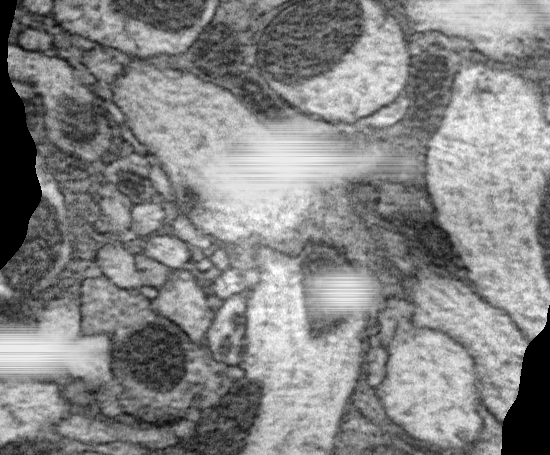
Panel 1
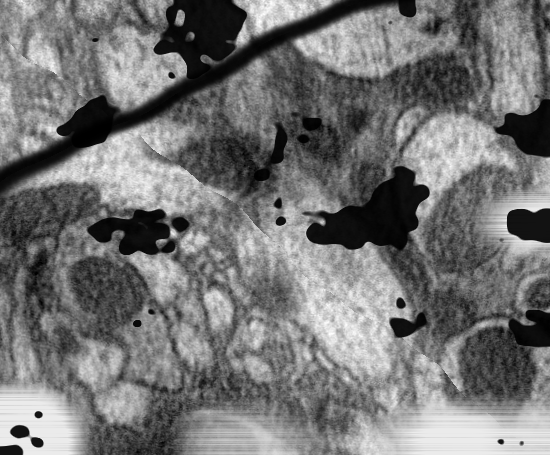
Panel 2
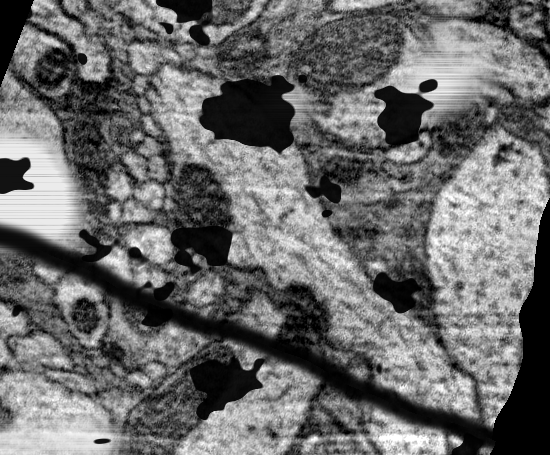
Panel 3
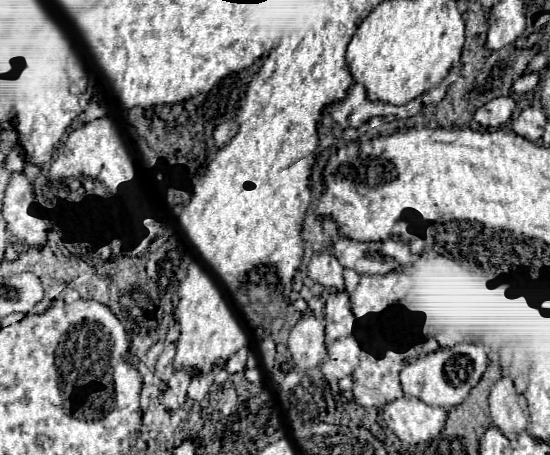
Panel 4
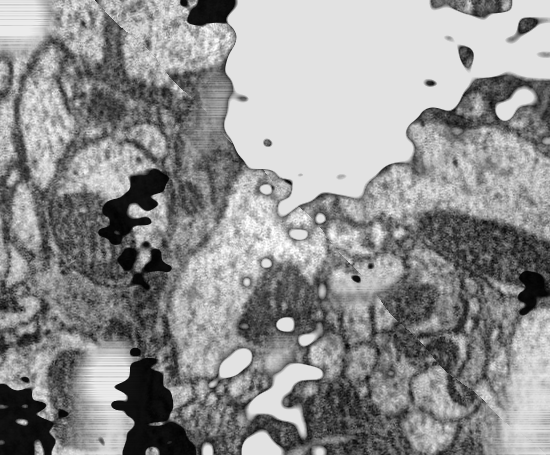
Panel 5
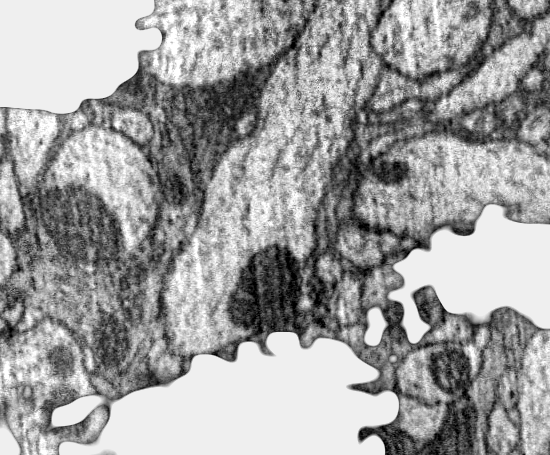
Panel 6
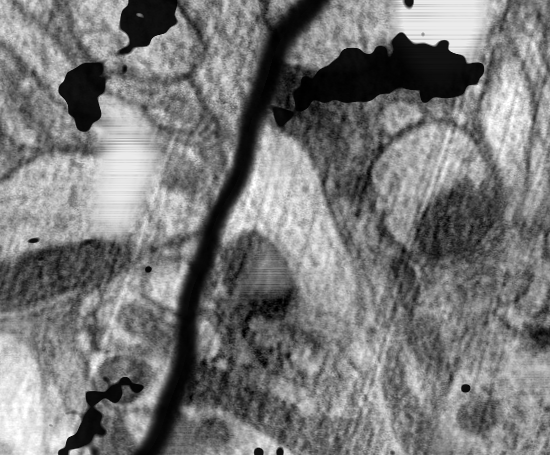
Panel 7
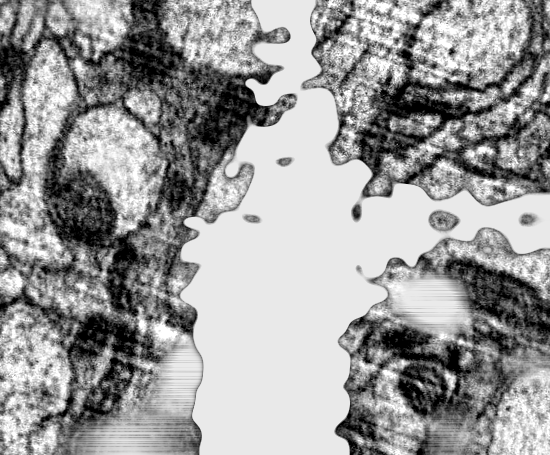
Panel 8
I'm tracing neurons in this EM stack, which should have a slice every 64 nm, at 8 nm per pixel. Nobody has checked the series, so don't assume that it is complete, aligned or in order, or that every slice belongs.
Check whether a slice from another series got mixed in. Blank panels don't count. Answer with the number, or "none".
none

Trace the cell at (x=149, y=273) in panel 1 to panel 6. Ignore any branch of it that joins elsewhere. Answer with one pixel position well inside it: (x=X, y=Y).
(x=344, y=305)

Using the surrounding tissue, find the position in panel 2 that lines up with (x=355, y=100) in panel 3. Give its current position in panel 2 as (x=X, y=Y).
(x=435, y=196)

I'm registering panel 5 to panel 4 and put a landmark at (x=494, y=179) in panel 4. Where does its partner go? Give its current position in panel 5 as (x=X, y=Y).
(x=476, y=171)

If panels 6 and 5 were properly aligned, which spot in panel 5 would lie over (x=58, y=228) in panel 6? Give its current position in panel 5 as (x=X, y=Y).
(x=71, y=240)

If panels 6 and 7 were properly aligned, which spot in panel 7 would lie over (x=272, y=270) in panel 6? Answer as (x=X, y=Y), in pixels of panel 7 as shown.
(x=254, y=260)

